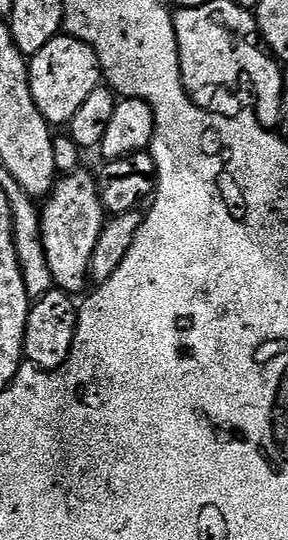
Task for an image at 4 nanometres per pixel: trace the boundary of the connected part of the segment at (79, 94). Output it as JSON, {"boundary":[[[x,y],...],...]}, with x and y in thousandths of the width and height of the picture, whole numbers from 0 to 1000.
{"boundary":[[[205,61],[191,72],[167,76],[139,98],[101,104],[104,163],[160,226],[177,231],[240,231],[264,217],[264,202],[306,187],[306,180],[358,152],[354,122],[340,102],[288,72],[257,72],[247,65]]]}

